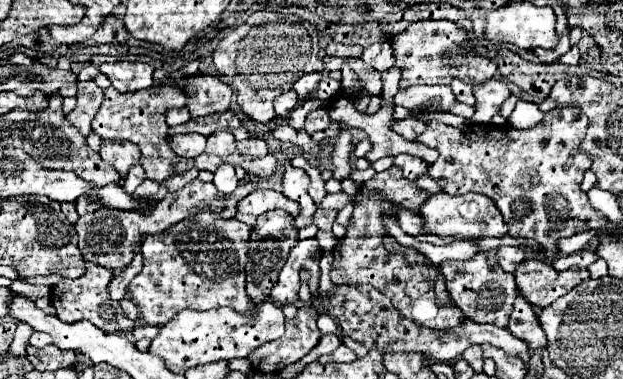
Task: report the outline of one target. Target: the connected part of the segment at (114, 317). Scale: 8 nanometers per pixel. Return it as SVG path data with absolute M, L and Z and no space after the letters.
M87 263L87 273L79 279L63 279L53 291L51 291L51 303L57 309L57 317L63 323L75 323L81 319L91 321L95 327L99 327L105 333L131 333L135 329L135 321L127 319L123 315L123 309L117 301L111 301L107 297L107 283L113 279L113 271L99 267L95 263Z

